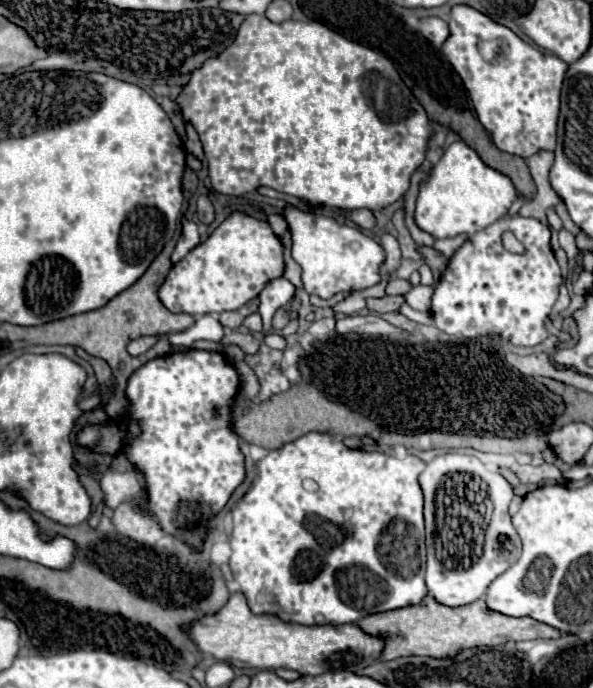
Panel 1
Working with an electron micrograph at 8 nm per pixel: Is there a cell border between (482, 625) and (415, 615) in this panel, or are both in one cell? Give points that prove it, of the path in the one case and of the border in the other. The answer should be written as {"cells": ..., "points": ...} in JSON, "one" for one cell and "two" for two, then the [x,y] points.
{"cells":"one","points":[[467,629]]}

